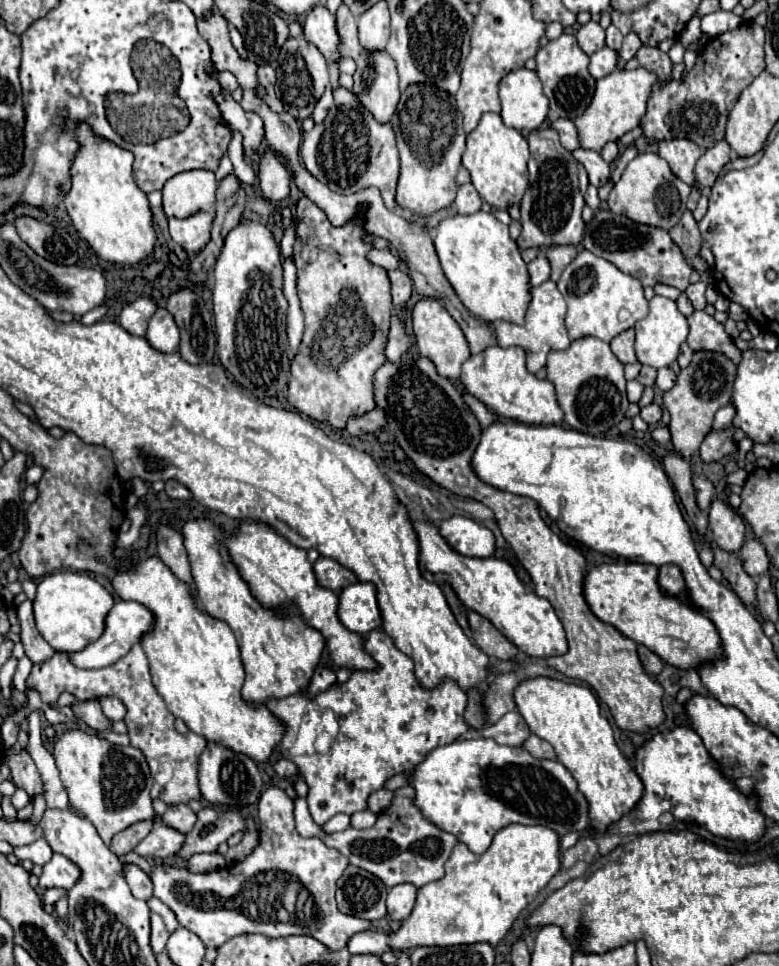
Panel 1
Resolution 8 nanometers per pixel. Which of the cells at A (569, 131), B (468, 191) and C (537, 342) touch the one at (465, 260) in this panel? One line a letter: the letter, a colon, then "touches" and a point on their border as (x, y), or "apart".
A: apart
B: touches (466, 214)
C: touches (524, 314)

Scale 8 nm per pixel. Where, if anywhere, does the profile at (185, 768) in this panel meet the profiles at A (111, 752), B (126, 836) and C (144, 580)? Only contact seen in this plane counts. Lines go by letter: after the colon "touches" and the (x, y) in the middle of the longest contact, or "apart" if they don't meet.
A: touches (147, 766)
B: apart
C: touches (153, 683)

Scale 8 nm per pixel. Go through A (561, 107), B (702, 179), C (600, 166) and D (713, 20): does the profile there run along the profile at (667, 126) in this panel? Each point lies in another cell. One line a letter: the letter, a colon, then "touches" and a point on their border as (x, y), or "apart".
A: apart
B: touches (714, 144)
C: apart
D: touches (727, 31)

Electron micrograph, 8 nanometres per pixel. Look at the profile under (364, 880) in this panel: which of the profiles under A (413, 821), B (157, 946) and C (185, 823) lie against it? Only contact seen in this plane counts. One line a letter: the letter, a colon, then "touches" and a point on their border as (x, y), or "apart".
A: touches (371, 874)
B: apart
C: apart

